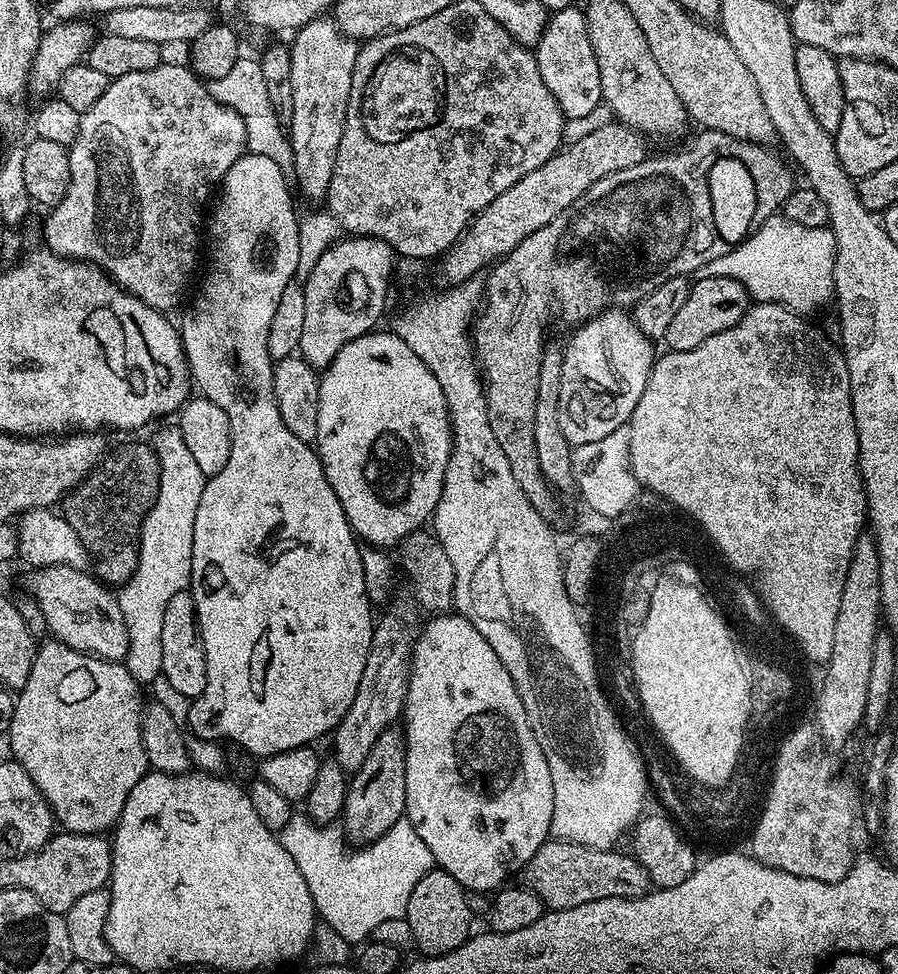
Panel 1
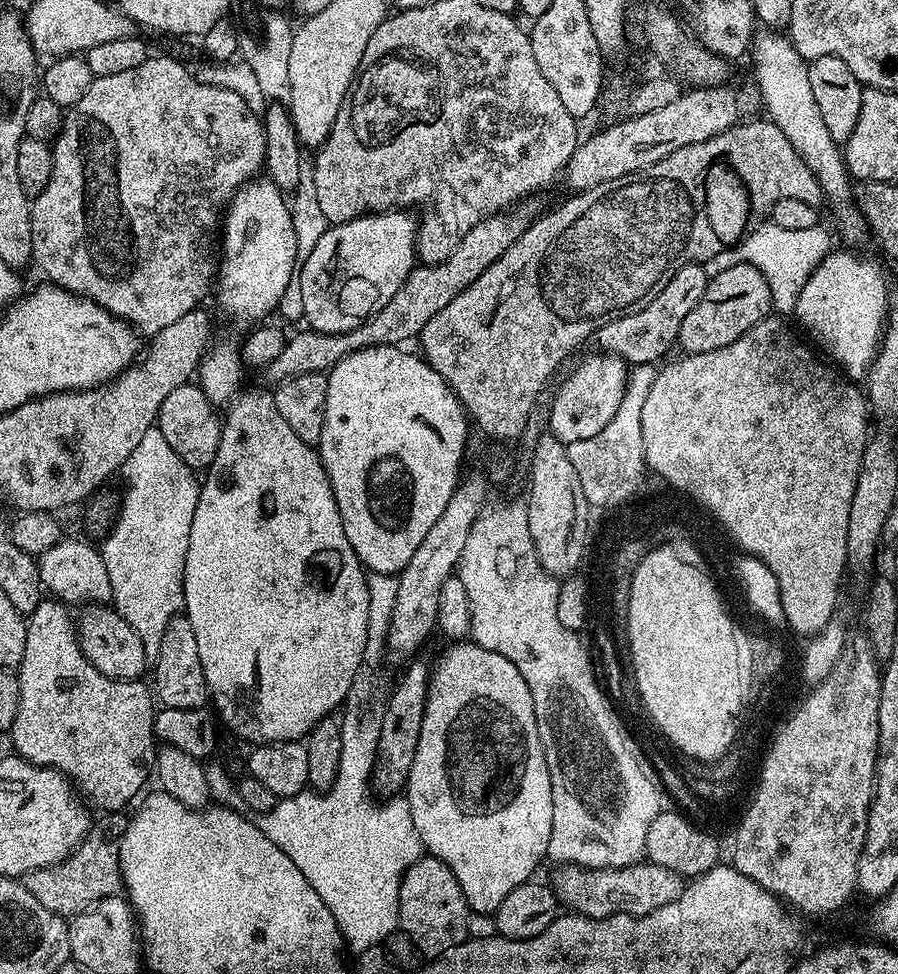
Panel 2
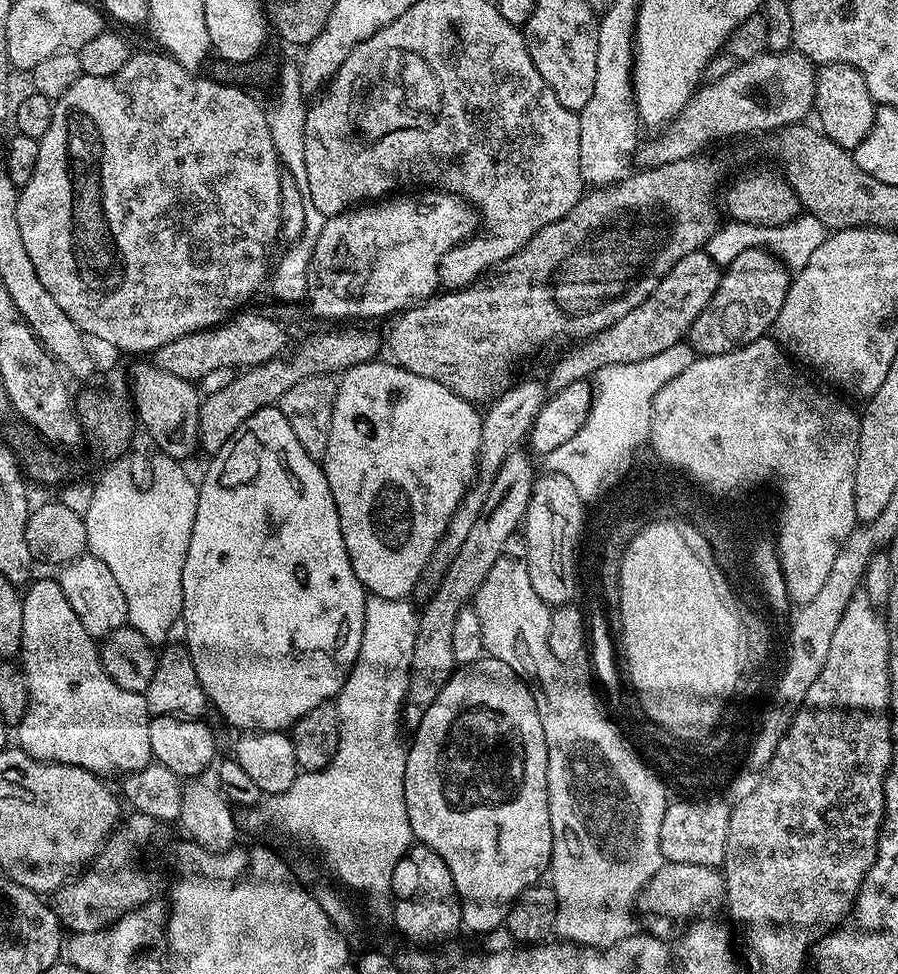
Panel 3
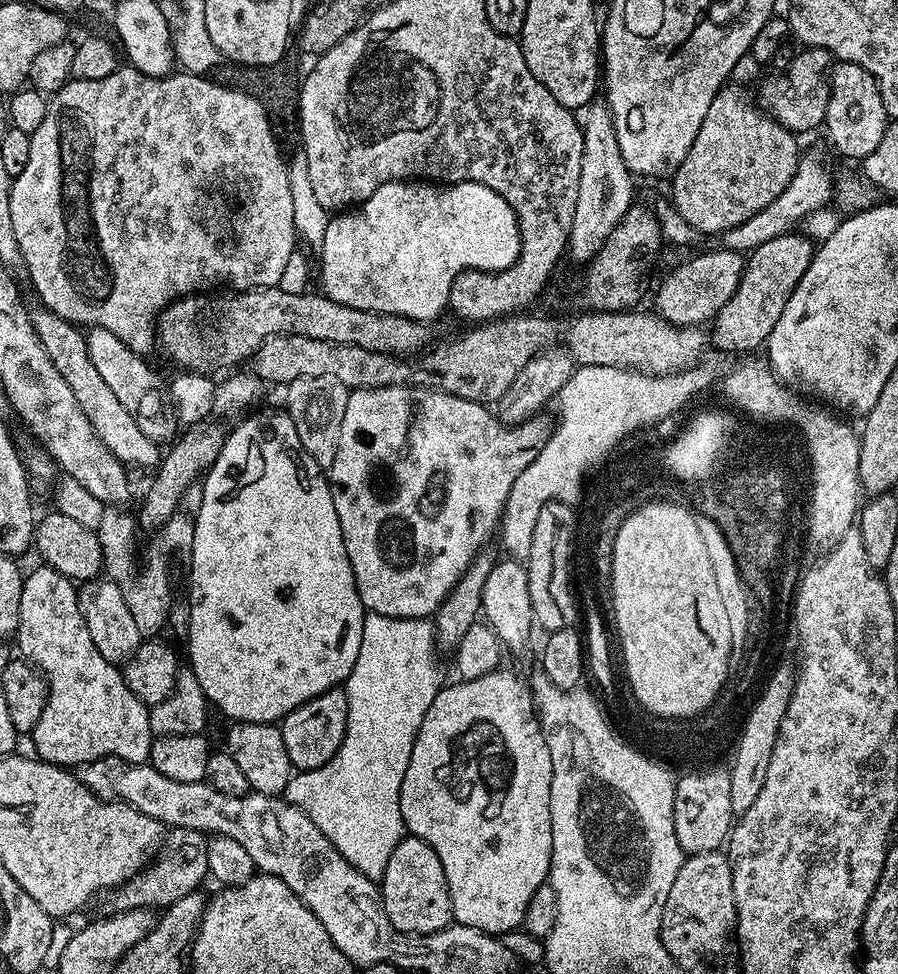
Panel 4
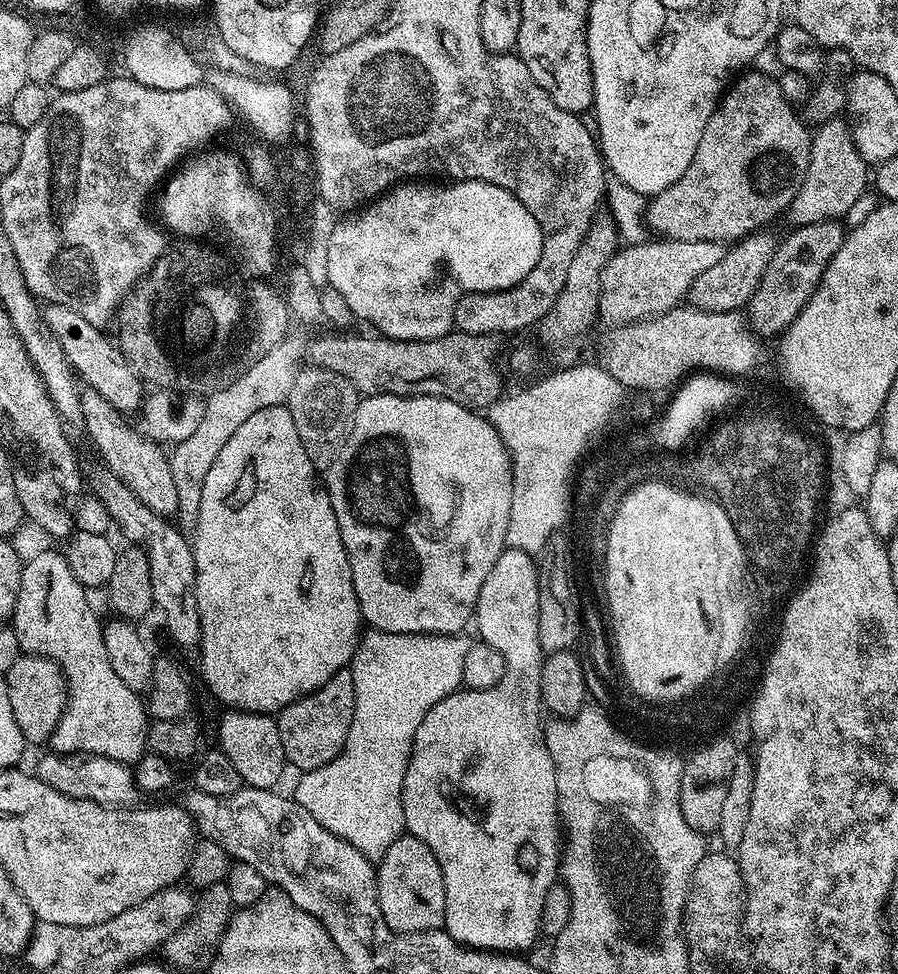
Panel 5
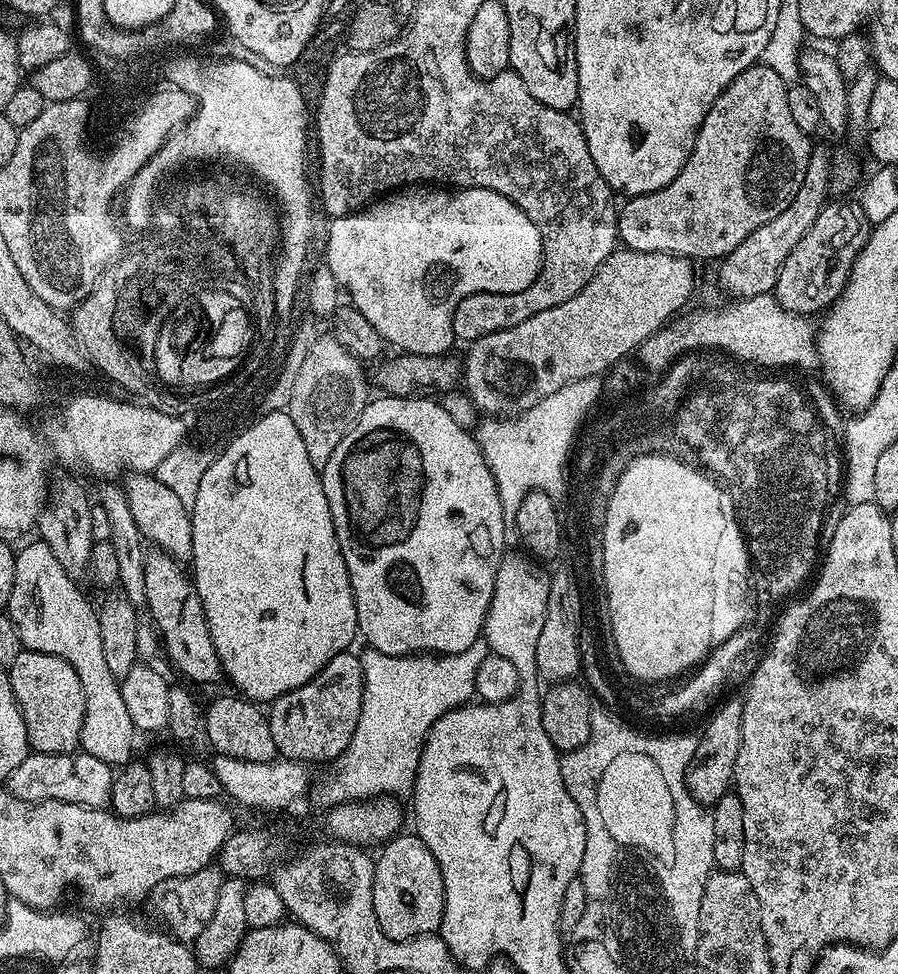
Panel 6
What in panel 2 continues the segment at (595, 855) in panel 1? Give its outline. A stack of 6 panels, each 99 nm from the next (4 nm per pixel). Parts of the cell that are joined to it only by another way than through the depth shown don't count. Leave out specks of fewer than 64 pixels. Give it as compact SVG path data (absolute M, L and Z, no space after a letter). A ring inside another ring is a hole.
M641 862L622 866L621 868L579 868L576 864L565 864L557 867L557 872L550 879L556 899L565 909L573 913L589 916L591 920L601 920L619 912L631 916L645 916L658 906L666 906L684 893L685 877L674 874L651 862Z

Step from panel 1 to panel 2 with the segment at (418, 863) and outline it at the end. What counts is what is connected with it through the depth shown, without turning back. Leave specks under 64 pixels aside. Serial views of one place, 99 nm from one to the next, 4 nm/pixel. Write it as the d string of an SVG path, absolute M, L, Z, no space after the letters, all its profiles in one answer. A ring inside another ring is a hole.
M357 678L352 683L348 705L343 709L344 720L339 721L342 758L332 785L326 790L305 790L277 799L274 807L258 820L262 834L302 870L306 882L326 902L343 943L347 947L349 944L353 953L384 944L387 936L397 931L400 879L422 855L408 799L396 794L385 799L385 804L368 800L380 726L360 704L371 696L370 681Z

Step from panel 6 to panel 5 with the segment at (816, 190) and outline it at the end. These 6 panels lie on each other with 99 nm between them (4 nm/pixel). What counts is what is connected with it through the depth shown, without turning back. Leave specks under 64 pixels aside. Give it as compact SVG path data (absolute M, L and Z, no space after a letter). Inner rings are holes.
M768 230L753 232L743 240L735 241L725 251L722 262L717 262L710 266L710 270L698 274L687 295L691 307L711 312L734 312L743 309L762 282L762 274L766 274L766 266L770 266L770 258L774 258L777 243L777 237L772 237Z

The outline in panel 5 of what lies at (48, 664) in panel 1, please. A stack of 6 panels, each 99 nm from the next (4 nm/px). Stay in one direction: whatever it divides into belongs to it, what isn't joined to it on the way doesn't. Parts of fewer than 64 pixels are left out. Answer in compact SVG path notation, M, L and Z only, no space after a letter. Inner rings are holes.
M63 551L36 552L23 561L22 582L18 586L18 602L14 602L14 614L10 621L18 634L21 653L30 656L45 656L54 660L64 671L64 680L68 683L68 701L64 707L62 718L54 730L50 741L53 752L67 754L78 752L86 756L105 756L114 758L114 762L132 766L148 747L148 730L150 717L143 699L122 678L118 678L114 666L110 666L110 658L104 645L102 620L96 617L92 604L88 601L89 593L74 578Z

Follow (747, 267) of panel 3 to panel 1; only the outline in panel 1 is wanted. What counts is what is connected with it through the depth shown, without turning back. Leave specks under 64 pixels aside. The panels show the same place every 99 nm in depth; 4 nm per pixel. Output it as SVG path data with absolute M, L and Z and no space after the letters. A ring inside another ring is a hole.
M700 276L689 287L686 302L678 309L678 314L666 326L663 343L674 352L694 350L694 346L702 346L706 338L714 338L714 334L722 334L722 330L730 330L730 326L737 324L750 307L748 292L734 278L718 278L717 276Z

